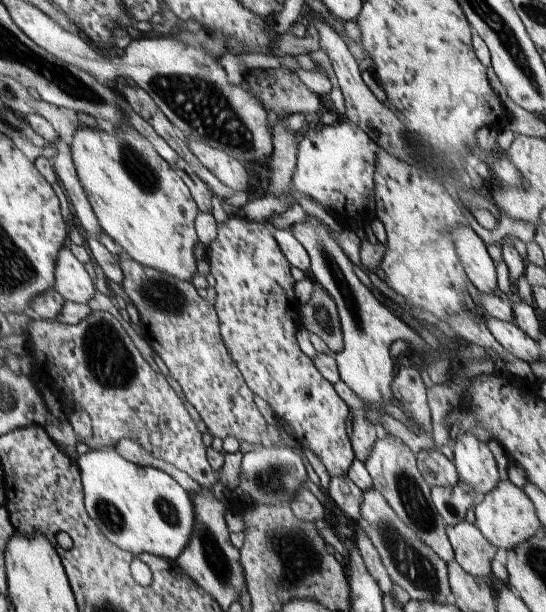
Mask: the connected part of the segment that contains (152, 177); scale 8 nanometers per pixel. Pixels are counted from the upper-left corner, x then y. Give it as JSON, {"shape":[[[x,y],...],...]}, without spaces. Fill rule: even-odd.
{"shape":[[[80,125],[76,128],[74,135],[68,143],[70,146],[70,153],[72,154],[72,161],[74,162],[74,167],[77,171],[81,186],[85,191],[87,200],[90,202],[94,215],[97,217],[99,226],[102,230],[111,236],[111,238],[114,239],[114,241],[121,246],[122,250],[133,258],[133,260],[140,262],[143,266],[154,268],[155,270],[170,274],[181,280],[191,281],[193,274],[197,272],[197,260],[194,257],[193,250],[199,242],[199,237],[196,233],[194,220],[197,218],[200,210],[198,209],[196,202],[193,200],[191,191],[187,188],[185,182],[183,182],[171,166],[169,166],[169,164],[157,154],[153,144],[151,144],[144,136],[141,136],[139,132],[131,126],[126,127],[126,125],[121,129],[116,128],[111,134],[103,131],[99,127],[91,128],[87,125]]]}

